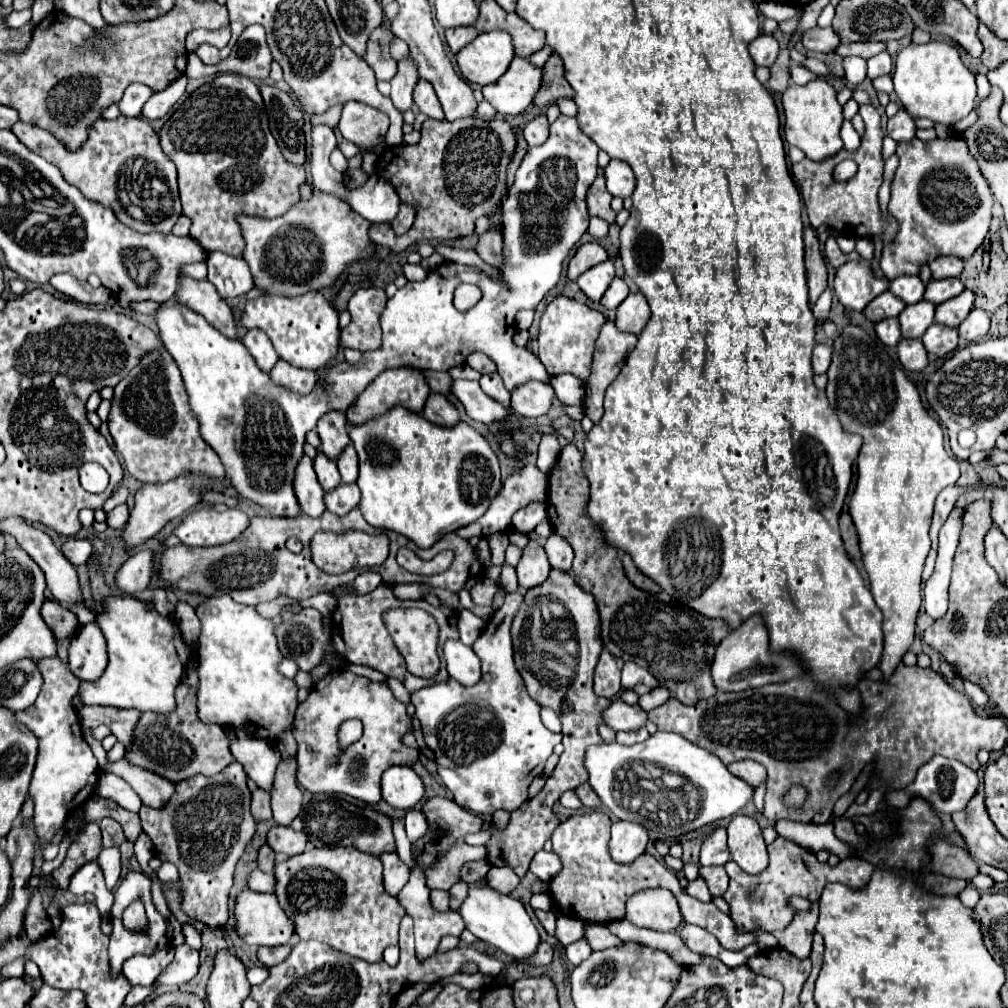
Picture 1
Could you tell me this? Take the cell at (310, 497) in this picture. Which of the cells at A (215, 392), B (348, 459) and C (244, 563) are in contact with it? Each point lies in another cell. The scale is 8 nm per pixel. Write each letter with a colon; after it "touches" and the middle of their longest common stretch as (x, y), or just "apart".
A: touches (294, 487)
B: apart
C: touches (315, 517)

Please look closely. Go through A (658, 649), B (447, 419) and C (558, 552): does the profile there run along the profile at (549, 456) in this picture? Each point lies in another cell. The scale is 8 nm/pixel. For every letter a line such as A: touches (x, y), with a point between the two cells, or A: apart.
A: touches (556, 460)
B: apart
C: apart

